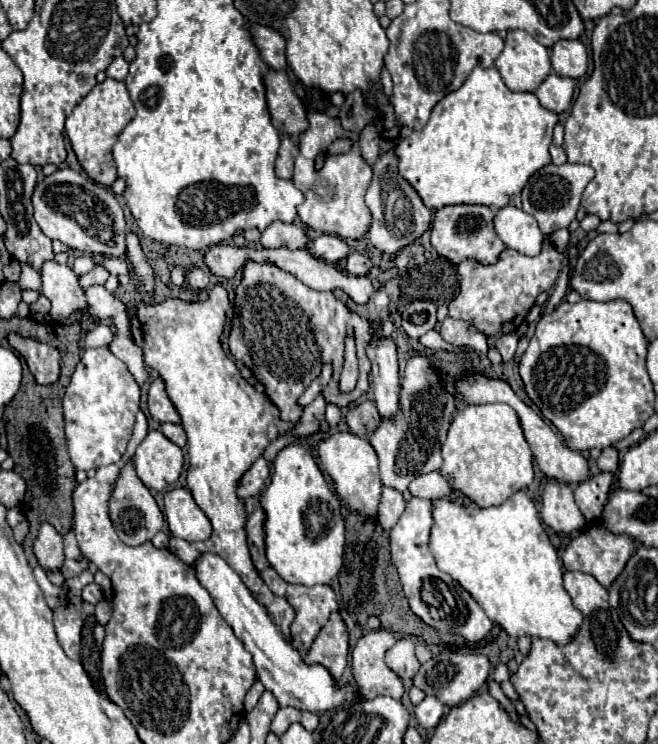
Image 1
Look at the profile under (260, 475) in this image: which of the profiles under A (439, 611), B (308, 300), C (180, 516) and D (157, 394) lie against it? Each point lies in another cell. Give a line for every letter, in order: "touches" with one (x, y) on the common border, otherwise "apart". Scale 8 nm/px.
A: apart
B: apart
C: apart
D: apart

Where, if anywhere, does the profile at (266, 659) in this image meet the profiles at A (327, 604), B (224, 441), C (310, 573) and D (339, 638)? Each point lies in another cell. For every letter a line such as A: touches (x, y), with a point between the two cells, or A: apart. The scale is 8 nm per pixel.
A: touches (295, 648)
B: touches (248, 588)
C: apart
D: touches (321, 665)

